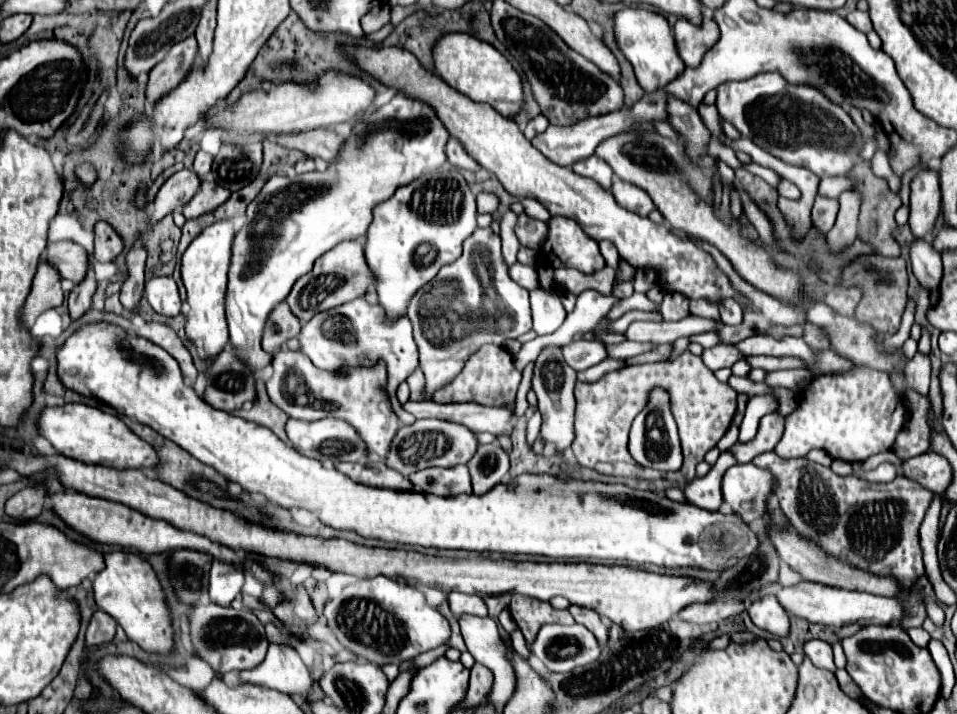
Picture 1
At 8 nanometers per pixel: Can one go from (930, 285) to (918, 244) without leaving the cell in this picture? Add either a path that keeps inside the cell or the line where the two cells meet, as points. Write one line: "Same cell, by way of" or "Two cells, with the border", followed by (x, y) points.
Same cell, by way of (918, 264)

